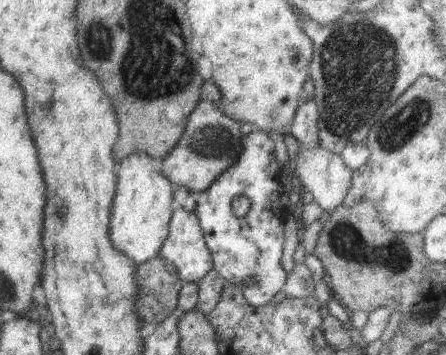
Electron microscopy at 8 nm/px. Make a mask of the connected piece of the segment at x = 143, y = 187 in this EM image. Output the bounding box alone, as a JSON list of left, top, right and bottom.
[109,151,176,263]

